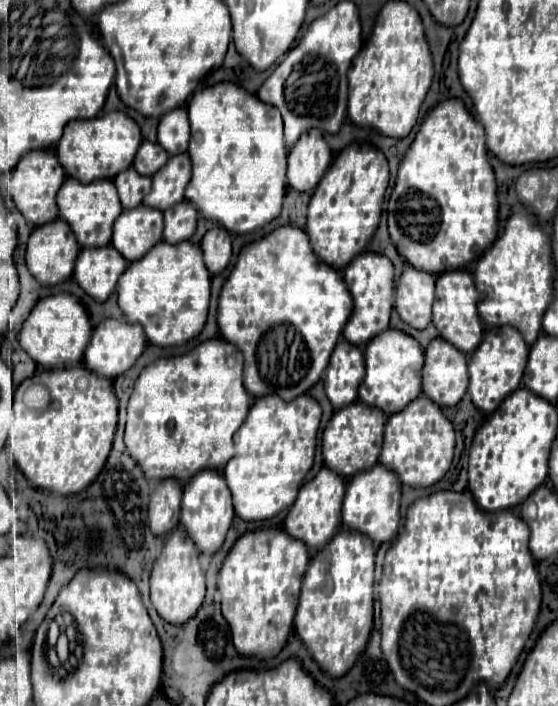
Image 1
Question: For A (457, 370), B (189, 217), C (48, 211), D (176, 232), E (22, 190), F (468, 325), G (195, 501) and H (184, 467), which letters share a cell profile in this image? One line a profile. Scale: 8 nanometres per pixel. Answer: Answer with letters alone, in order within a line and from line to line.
A
B D
C E
F
G
H

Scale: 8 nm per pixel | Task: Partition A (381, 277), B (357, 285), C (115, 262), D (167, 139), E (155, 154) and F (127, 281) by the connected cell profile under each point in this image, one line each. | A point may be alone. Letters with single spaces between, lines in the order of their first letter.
A B
C
D
E
F

